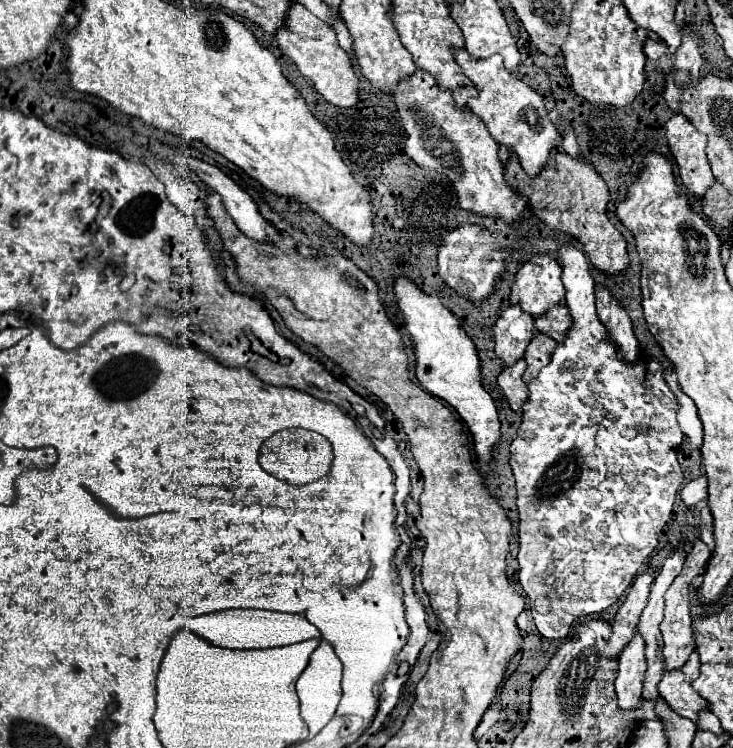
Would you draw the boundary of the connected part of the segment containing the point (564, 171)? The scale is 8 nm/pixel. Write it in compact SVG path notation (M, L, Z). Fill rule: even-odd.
M555 152L543 168L543 172L537 178L531 178L525 174L525 170L519 166L519 160L513 154L505 166L505 178L509 180L509 186L513 190L519 190L519 194L529 198L529 208L545 226L557 230L563 236L573 236L577 242L581 242L583 252L587 254L593 268L613 276L621 274L629 266L625 238L609 222L605 214L605 206L611 200L609 190L603 178L593 170L589 162L575 160L569 154Z

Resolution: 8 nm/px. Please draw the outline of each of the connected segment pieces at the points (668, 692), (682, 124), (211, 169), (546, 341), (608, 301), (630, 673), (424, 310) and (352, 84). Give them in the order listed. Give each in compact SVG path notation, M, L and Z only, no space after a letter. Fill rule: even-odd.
M693 652L687 664L679 670L665 672L659 682L659 692L663 700L683 718L691 722L699 720L699 710L709 710L705 698L701 698L693 688L691 682L699 676L699 654Z
M675 114L665 124L669 150L679 166L679 178L695 198L703 198L705 190L713 186L713 174L705 156L707 138L695 130L683 114Z
M193 160L193 170L213 192L217 192L221 196L227 214L235 220L237 228L245 236L249 236L251 240L257 240L257 242L265 242L265 240L273 242L265 230L267 222L257 212L253 198L241 186L237 186L217 166L211 166L203 160Z
M539 334L529 342L529 346L525 350L525 362L527 362L527 370L523 374L525 382L533 382L537 378L539 370L543 366L547 366L549 358L551 358L551 350L555 350L555 346L557 346L557 342L545 334Z
M595 286L595 296L597 296L599 320L603 322L603 326L607 326L607 332L611 334L611 342L619 346L619 354L623 354L627 362L635 360L639 356L639 344L633 334L627 312L619 306L619 302L609 294L607 288Z
M639 634L629 642L619 658L619 672L615 680L617 704L621 710L635 710L641 700L645 674L645 642Z
M395 280L395 296L399 308L405 316L405 328L415 342L417 356L417 380L425 390L449 402L459 416L469 426L475 438L475 452L479 456L479 466L483 472L489 470L491 448L499 440L499 418L493 398L481 386L479 378L479 356L473 342L467 338L465 330L459 326L459 320L441 304L439 298L423 294L411 280Z
M295 2L289 10L287 24L277 32L275 38L283 54L289 56L297 64L299 72L315 84L315 90L329 104L339 106L339 108L351 108L359 102L359 88L357 88L359 80L353 72L351 58L347 52L341 50L341 46L337 44L337 34L327 22L319 20L307 8Z

